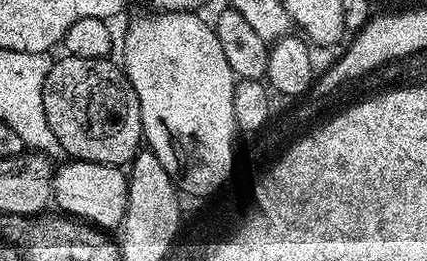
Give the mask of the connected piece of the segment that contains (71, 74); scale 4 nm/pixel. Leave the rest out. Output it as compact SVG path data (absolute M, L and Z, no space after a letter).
M64 54L62 58L59 60L56 58L52 62L43 86L45 121L49 121L49 129L53 129L53 137L57 137L57 141L71 159L84 159L90 163L117 168L130 164L141 150L144 135L141 105L138 104L137 93L127 79L124 68L118 62L111 63L110 58L90 59L73 57L69 54Z

